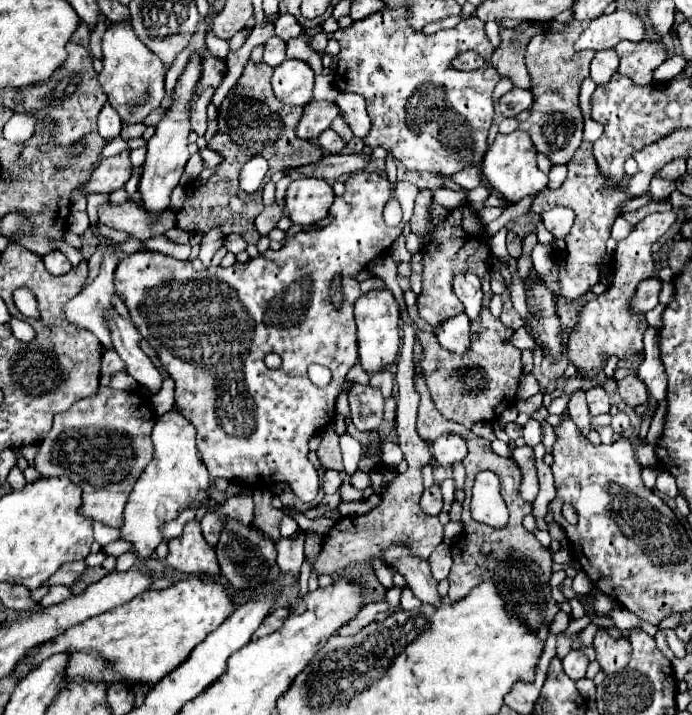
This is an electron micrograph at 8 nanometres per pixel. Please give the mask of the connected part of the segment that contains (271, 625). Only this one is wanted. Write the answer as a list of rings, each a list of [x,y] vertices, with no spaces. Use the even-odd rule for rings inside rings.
[[[276,608],[276,610],[272,610],[272,614],[254,632],[254,638],[262,638],[266,634],[272,634],[274,630],[278,630],[284,624],[286,618],[288,618],[288,608]]]

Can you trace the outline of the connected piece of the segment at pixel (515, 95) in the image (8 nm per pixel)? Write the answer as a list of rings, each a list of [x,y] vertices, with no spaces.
[[[512,88],[508,94],[504,94],[500,98],[500,112],[508,118],[508,116],[518,116],[522,110],[530,108],[534,102],[532,92],[530,90],[520,90],[520,88]]]

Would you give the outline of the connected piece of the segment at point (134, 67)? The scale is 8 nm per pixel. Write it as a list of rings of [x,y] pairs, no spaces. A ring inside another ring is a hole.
[[[126,22],[110,24],[102,36],[104,52],[104,70],[100,74],[100,86],[108,96],[108,102],[114,104],[120,118],[128,124],[142,122],[154,108],[158,108],[166,96],[164,92],[164,74],[160,60],[144,48],[138,36],[132,32],[132,26]]]

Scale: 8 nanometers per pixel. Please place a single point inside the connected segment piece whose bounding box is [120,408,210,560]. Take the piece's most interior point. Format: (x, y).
(170, 482)

